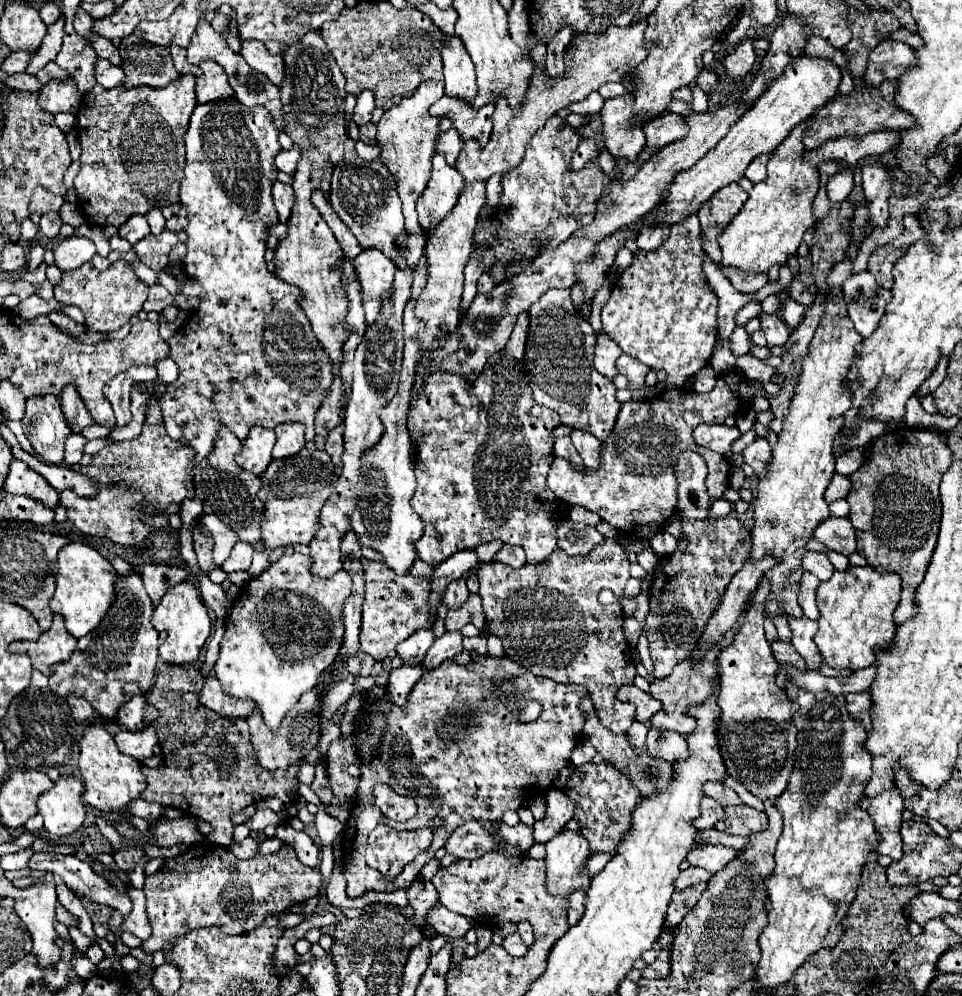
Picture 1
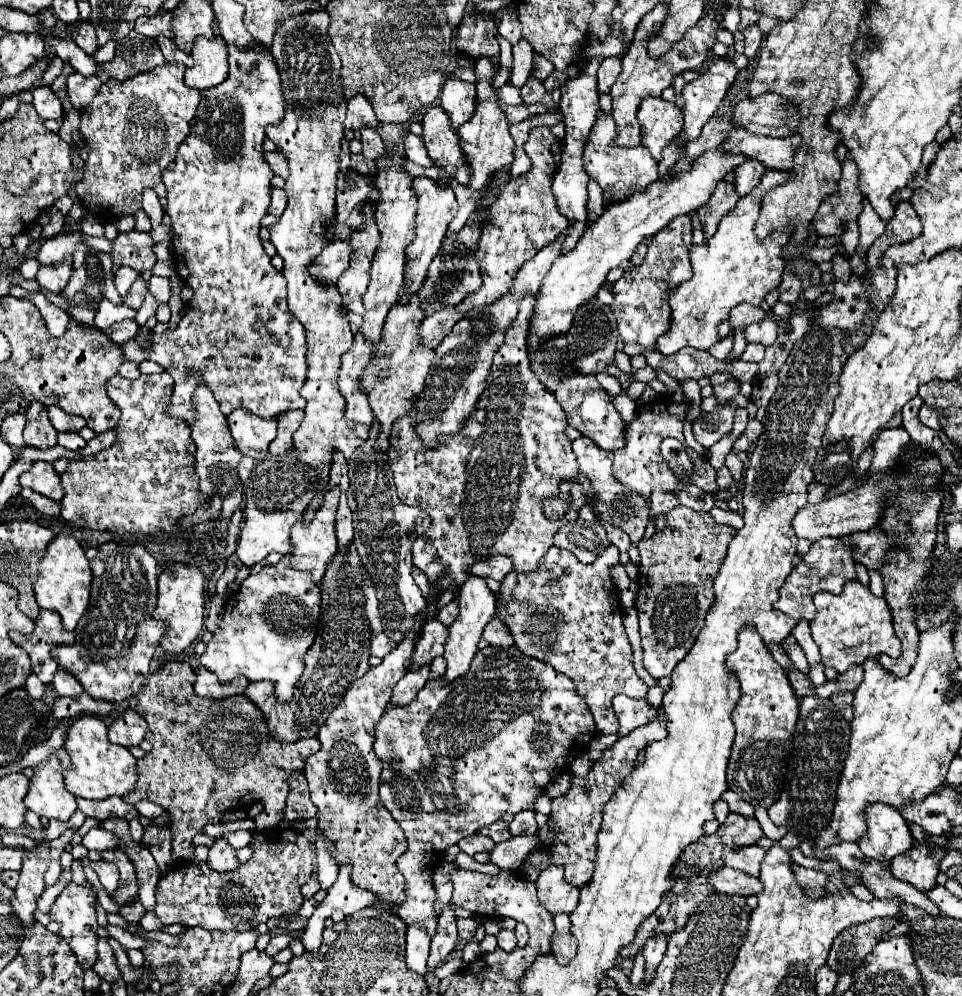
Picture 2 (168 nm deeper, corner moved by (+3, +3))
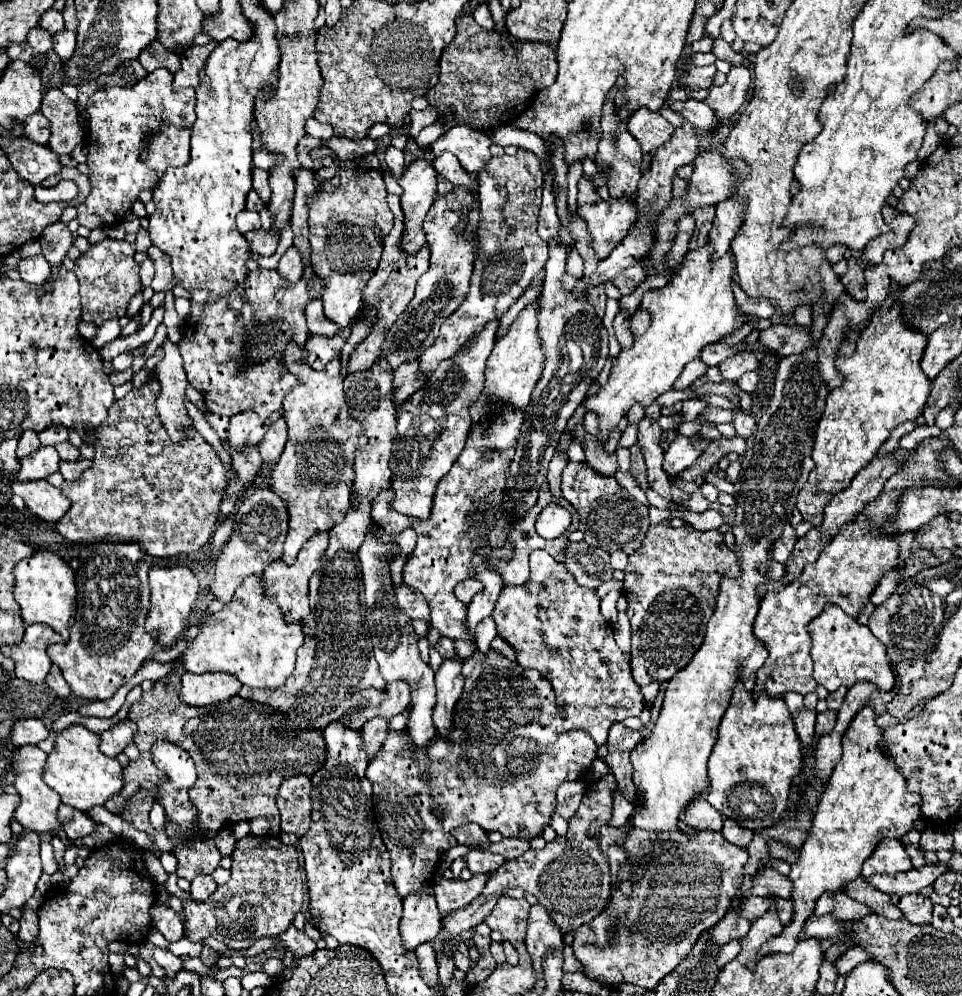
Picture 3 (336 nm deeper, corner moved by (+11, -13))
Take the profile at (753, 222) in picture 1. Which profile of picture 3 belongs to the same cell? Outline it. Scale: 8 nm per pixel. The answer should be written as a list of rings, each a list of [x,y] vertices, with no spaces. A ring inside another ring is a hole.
[[[711,244],[687,252],[685,262],[667,286],[643,294],[641,308],[651,312],[649,330],[643,332],[643,336],[635,336],[631,348],[621,348],[615,364],[611,366],[607,384],[601,384],[595,394],[585,398],[585,410],[595,412],[599,418],[597,440],[601,444],[607,442],[611,430],[621,422],[633,404],[639,402],[643,408],[653,404],[659,394],[671,390],[685,364],[695,360],[703,346],[719,342],[723,336],[741,326],[731,290],[735,258],[729,252],[721,260],[711,260],[711,254]]]

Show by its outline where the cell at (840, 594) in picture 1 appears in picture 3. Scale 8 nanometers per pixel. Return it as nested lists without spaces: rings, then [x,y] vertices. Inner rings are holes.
[[[827,604],[827,608],[823,608],[823,612],[809,622],[809,636],[811,636],[811,658],[815,662],[813,678],[829,692],[835,692],[839,686],[851,688],[855,682],[863,680],[879,686],[883,692],[893,690],[895,676],[891,672],[885,646],[871,634],[867,626],[847,616],[839,606]]]

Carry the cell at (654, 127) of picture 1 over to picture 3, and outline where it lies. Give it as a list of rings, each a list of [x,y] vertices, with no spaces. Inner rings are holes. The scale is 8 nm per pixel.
[[[639,108],[627,122],[627,130],[643,148],[643,164],[641,172],[647,172],[651,166],[651,158],[655,156],[657,148],[671,140],[675,128],[661,116],[661,112],[651,112],[649,108]]]

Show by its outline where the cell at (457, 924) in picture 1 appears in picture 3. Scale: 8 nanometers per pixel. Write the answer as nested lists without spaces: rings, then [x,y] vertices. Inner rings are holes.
[[[457,944],[455,948],[455,954],[453,954],[453,960],[455,960],[455,968],[461,970],[461,972],[469,972],[473,966],[471,958],[469,958],[469,952],[467,952],[467,946],[465,944]]]

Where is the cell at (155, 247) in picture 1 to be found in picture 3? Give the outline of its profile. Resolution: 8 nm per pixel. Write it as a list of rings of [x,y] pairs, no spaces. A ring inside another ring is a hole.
[[[105,238],[103,242],[91,246],[87,252],[75,260],[75,274],[81,284],[81,320],[101,326],[109,318],[123,318],[127,314],[129,300],[137,290],[141,290],[139,282],[139,264],[133,260],[135,244],[125,240]]]

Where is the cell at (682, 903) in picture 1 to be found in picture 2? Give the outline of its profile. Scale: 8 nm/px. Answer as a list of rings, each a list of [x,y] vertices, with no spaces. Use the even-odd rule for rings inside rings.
[[[659,932],[659,934],[651,936],[651,940],[647,940],[647,944],[643,948],[643,954],[645,954],[645,978],[647,980],[653,978],[655,968],[661,962],[665,950],[667,950],[667,940],[669,940],[669,934],[665,934],[665,932]]]

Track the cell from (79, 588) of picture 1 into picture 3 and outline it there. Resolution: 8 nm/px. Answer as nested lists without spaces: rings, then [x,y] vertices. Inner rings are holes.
[[[35,552],[13,568],[13,576],[15,576],[13,594],[21,608],[23,622],[25,624],[43,622],[51,626],[57,634],[61,634],[63,640],[69,640],[69,628],[75,622],[75,604],[77,604],[75,574],[69,568],[69,564],[53,552]]]

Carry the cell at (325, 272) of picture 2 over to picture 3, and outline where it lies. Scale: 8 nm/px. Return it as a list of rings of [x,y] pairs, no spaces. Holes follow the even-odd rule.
[[[255,270],[247,274],[247,292],[245,300],[253,306],[253,326],[247,328],[243,340],[243,358],[251,364],[263,364],[269,358],[283,360],[285,348],[289,342],[297,342],[299,346],[305,344],[309,330],[305,324],[305,304],[311,298],[321,296],[323,282],[321,278],[313,280],[299,280],[293,286],[281,286],[281,278],[275,270]]]

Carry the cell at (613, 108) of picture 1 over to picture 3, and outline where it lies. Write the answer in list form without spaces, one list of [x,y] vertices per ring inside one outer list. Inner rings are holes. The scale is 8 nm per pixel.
[[[583,176],[579,180],[579,198],[577,198],[577,214],[587,222],[587,230],[591,234],[591,246],[595,250],[595,258],[597,260],[605,260],[611,250],[627,236],[633,220],[637,218],[637,208],[633,204],[633,200],[629,198],[611,198],[611,200],[603,200],[597,190],[593,188],[593,184],[589,184],[589,180]]]

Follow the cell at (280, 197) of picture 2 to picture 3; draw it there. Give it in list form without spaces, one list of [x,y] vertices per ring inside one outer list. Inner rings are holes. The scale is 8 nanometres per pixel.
[[[243,210],[239,216],[237,216],[237,228],[239,232],[249,232],[249,230],[257,230],[261,228],[261,220],[259,220],[259,214],[257,212],[249,212],[249,210]]]

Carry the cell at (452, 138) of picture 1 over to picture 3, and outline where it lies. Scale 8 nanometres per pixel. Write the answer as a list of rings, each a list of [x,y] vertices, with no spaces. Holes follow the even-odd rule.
[[[387,146],[387,150],[385,150],[385,162],[387,162],[389,172],[395,178],[399,178],[405,172],[405,154],[403,154],[403,150]]]

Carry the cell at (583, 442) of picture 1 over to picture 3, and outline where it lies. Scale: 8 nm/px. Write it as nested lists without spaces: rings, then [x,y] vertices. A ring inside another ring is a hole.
[[[569,462],[563,470],[561,482],[563,498],[573,504],[579,514],[579,530],[585,534],[585,542],[593,548],[607,552],[623,550],[625,554],[635,552],[649,528],[649,512],[645,504],[639,504],[615,478],[605,478],[593,472],[585,462]]]

